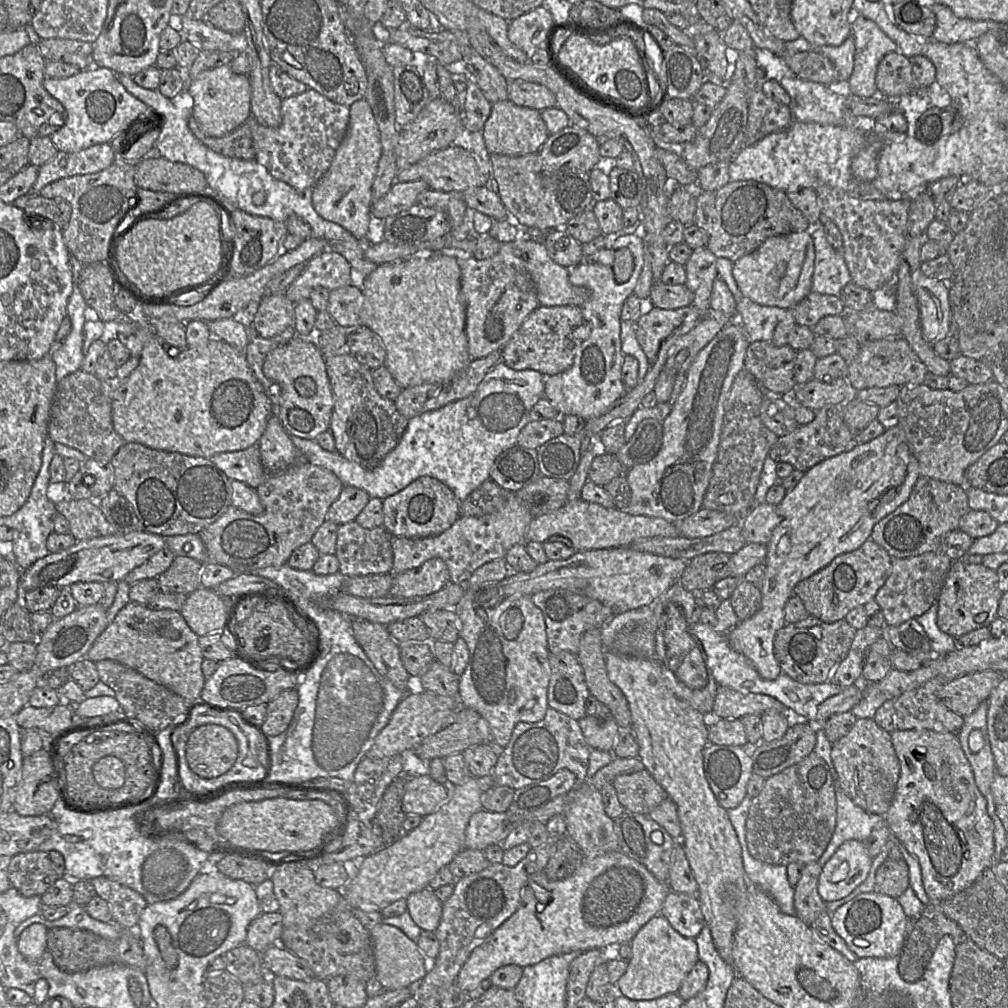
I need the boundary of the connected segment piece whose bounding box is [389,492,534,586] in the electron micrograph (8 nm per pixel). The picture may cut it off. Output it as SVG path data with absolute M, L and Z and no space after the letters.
M511 492L506 504L495 513L479 517L460 516L450 528L439 535L426 538L392 536L393 566L389 574L399 574L419 567L429 559L440 558L449 570L450 582L466 586L476 569L493 560L504 558L512 546L524 543L526 530L533 518L516 493Z

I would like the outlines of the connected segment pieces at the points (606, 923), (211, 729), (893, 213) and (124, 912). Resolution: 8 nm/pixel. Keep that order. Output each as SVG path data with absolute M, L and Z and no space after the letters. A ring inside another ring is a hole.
M610 851L593 859L585 859L579 869L567 879L551 881L543 872L540 872L533 876L533 881L535 881L535 883L532 885L531 889L529 884L521 890L521 904L515 913L495 929L481 945L471 952L469 958L460 969L456 979L456 984L461 990L469 992L475 989L483 980L489 979L495 970L508 964L515 964L524 968L530 965L535 965L544 959L555 955L600 949L612 944L630 943L645 924L647 924L653 917L660 915L664 900L671 891L668 883L658 881L643 864L628 857L621 851Z
M203 724L190 734L186 759L190 769L202 778L215 778L231 769L238 757L234 734L218 724Z
M826 184L815 191L822 215L834 222L842 235L843 256L851 281L870 292L881 288L896 274L907 244L910 198L859 199Z
M104 876L91 880L96 895L104 899L111 909L112 923L122 930L135 930L147 902L135 890Z

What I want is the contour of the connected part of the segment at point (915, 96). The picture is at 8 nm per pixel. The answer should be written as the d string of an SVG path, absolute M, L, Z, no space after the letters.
M934 83L929 87L915 89L912 93L901 96L896 99L896 105L907 120L908 129L906 135L914 138L916 122L922 114L930 108L945 108L949 106L950 97Z

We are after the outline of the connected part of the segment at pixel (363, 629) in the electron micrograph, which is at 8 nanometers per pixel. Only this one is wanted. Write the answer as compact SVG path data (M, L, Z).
M352 618L353 635L367 657L374 664L378 672L391 681L397 688L406 693L410 674L403 665L400 656L400 645L388 634L386 626L372 623L362 618Z

